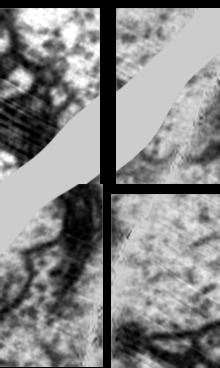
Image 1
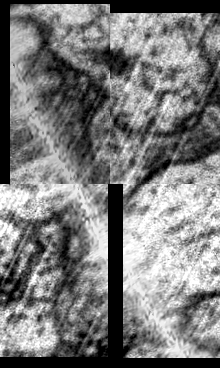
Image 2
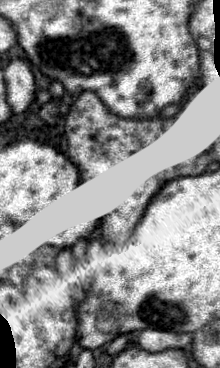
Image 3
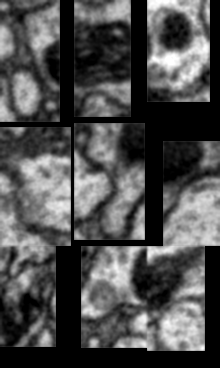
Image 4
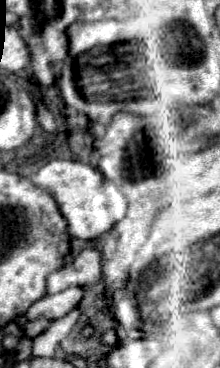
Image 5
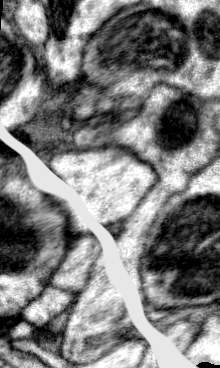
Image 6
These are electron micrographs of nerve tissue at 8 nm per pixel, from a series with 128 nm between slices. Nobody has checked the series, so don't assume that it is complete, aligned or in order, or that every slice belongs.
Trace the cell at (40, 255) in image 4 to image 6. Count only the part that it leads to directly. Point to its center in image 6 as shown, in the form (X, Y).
(71, 274)

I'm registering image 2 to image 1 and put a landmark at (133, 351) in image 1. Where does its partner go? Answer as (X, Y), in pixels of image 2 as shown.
(147, 342)

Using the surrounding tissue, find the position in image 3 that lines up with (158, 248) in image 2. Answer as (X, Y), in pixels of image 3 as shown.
(165, 267)

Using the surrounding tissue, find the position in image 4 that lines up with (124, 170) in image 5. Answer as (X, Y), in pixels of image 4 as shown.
(121, 156)

